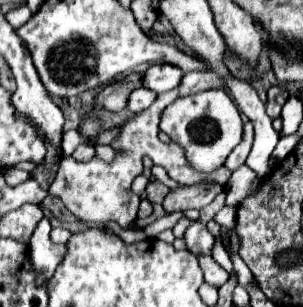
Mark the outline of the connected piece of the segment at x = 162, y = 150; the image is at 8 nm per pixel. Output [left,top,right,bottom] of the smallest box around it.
[50,68,230,230]

